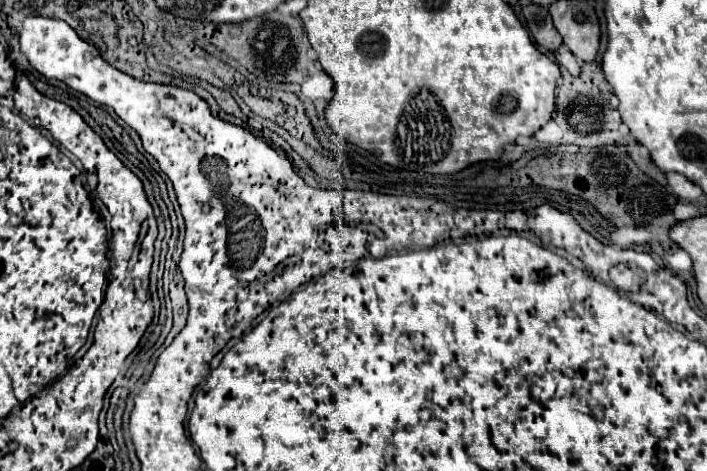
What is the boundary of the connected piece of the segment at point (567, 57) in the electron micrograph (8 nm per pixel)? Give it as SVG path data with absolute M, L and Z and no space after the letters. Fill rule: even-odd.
M561 46L561 50L555 52L555 60L557 60L557 64L565 66L571 72L571 76L579 76L579 72L581 72L579 62L575 60L575 56L569 52L567 46Z

